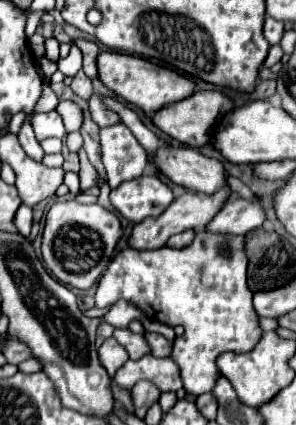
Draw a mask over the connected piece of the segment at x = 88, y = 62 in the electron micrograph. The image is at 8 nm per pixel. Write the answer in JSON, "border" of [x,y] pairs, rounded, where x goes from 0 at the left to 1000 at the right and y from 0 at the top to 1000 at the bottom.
{"border":[[[280,89],[247,94],[247,104],[264,106],[277,115],[280,127],[280,167],[301,184],[324,186],[331,181],[331,162],[324,162],[324,139],[331,139],[331,106],[321,99],[297,96]]]}

